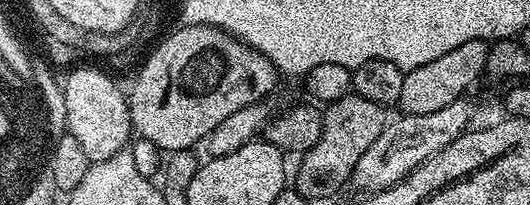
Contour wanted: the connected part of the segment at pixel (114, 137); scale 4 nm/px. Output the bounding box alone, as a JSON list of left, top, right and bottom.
[62,67,133,164]

